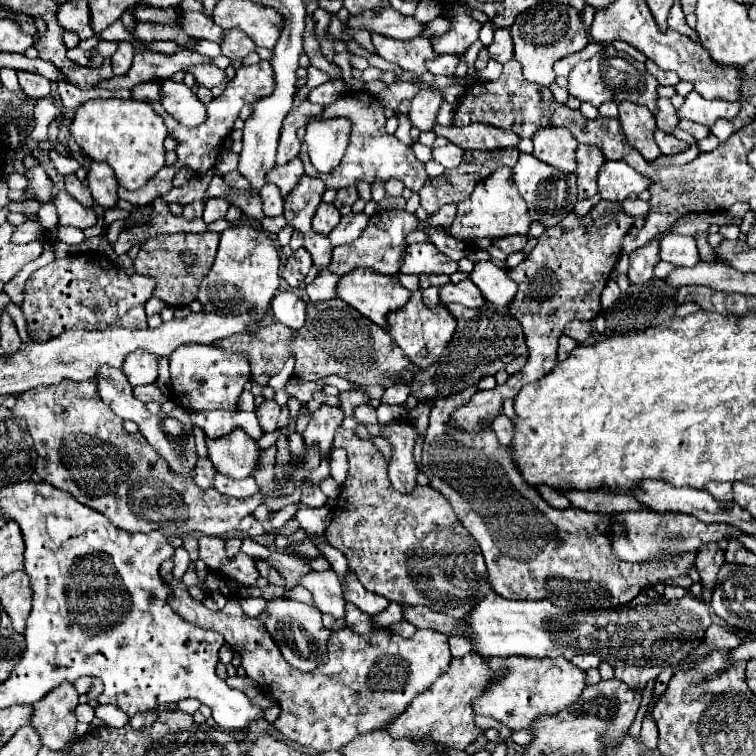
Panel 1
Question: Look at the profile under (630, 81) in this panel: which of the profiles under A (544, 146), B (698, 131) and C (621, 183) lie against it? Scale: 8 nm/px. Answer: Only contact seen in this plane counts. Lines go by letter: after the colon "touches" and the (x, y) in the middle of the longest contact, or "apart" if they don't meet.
A: apart
B: apart
C: apart

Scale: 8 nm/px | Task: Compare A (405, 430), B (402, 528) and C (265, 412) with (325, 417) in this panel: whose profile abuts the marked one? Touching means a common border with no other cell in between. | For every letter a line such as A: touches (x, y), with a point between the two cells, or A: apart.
A: apart
B: touches (333, 436)
C: apart

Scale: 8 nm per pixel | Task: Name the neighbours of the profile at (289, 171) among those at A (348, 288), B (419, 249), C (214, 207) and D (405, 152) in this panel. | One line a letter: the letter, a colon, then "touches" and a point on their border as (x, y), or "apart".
A: apart
B: apart
C: apart
D: touches (302, 164)

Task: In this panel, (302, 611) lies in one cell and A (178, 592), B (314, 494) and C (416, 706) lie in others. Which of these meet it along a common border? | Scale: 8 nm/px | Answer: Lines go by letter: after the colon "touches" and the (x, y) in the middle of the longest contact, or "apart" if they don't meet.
A: touches (287, 661)
B: apart
C: apart

